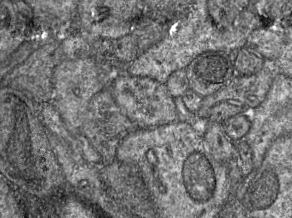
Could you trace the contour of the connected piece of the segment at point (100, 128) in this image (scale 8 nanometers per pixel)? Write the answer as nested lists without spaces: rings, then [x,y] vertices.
[[[104,89],[89,102],[81,133],[100,154],[101,165],[107,166],[116,160],[120,142],[137,129],[121,112],[110,89]]]

